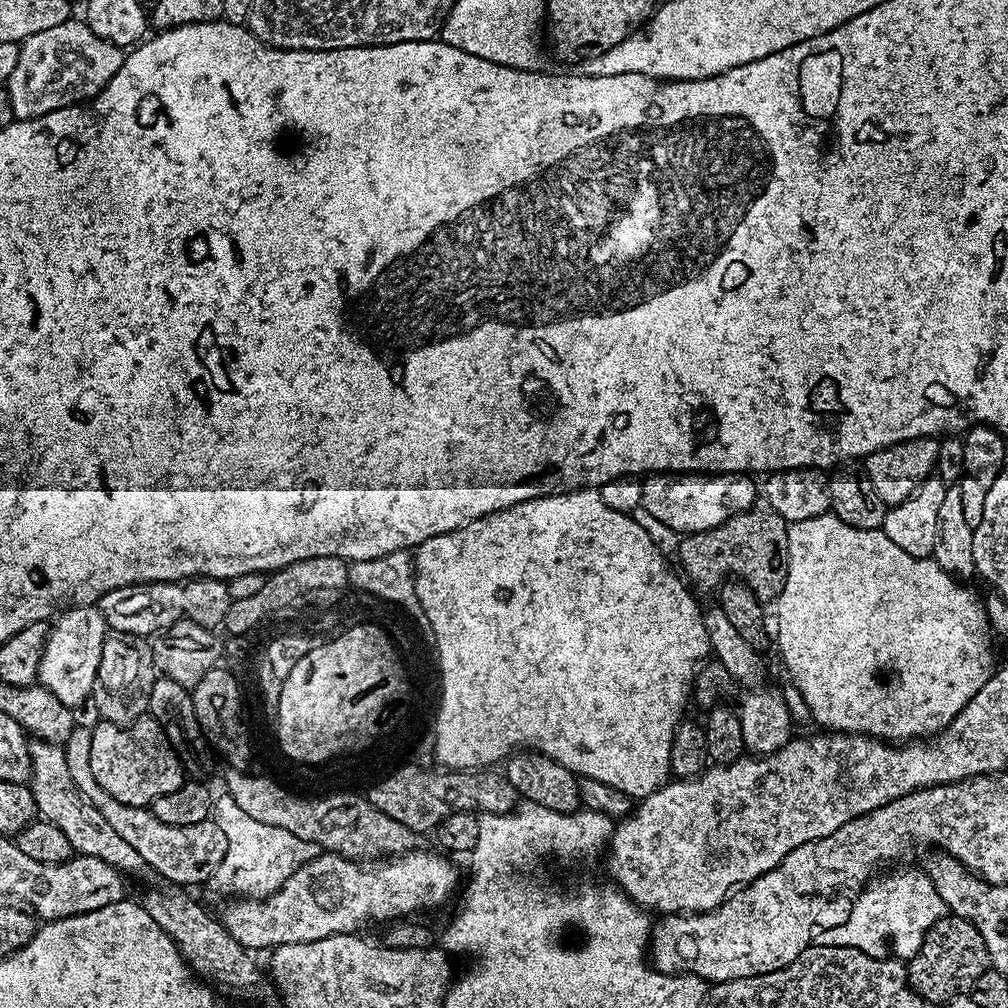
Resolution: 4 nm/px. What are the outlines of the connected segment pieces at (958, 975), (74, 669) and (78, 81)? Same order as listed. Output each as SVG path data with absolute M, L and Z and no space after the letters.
M945 914L938 923L930 926L918 954L911 956L906 967L908 985L933 1006L944 1006L949 1000L955 1000L961 994L967 993L978 974L989 967L986 943L970 921L953 914Z
M97 605L65 609L49 629L39 660L37 683L50 690L63 705L72 707L91 695L97 683L103 642L108 633L105 616Z
M78 20L57 21L53 29L21 41L16 67L6 83L15 119L32 120L70 105L87 103L121 69L123 49L94 34L85 21Z

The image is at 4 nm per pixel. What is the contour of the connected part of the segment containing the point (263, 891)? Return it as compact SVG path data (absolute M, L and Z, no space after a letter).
M227 794L215 797L214 819L218 826L222 826L222 834L226 834L226 858L222 858L218 870L214 870L206 884L221 892L224 898L259 898L279 892L296 870L322 851L314 842L290 834L290 830L266 826L258 822L258 818L250 818L250 814Z

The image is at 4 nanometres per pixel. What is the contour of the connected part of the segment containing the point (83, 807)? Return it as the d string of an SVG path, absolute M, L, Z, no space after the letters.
M33 739L28 746L30 762L32 763L32 778L30 787L34 794L37 813L43 819L48 820L66 838L70 838L70 846L73 853L90 858L102 858L110 866L114 866L119 872L131 874L131 872L145 871L146 865L142 854L121 838L114 831L114 826L102 818L100 811L78 790L78 786L70 778L70 766L66 766L66 754L63 747L51 744L45 740Z

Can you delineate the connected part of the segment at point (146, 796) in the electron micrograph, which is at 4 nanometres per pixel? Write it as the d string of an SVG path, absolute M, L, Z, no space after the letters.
M152 718L146 720L137 719L127 726L101 722L92 730L90 742L90 770L94 770L94 778L110 798L114 798L123 804L129 804L135 808L143 808L151 805L154 798L162 798L162 794L170 794L170 790L178 790L186 779L185 769L172 742L168 739L168 733Z

